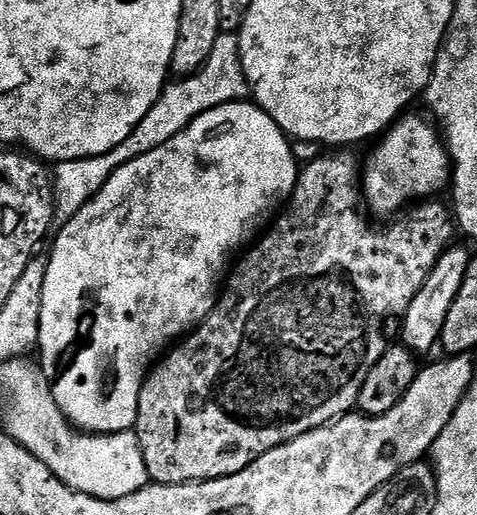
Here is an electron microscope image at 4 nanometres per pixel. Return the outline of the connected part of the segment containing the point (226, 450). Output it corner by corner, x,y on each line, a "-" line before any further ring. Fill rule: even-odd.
329,151
326,153
329,153
326,157
315,158
306,169
304,166
298,172
297,186
293,196
287,202
287,208
272,222
273,230
271,230
271,225
268,232
256,242
258,245
253,250
250,248
232,266
227,280
224,282
221,295
217,298
217,305
211,311
209,318
188,334
172,352
162,356
156,368
146,376
145,386
141,389
139,397
135,432
141,444
149,476
156,484
188,485
190,481
206,481
207,479
235,475
239,471
243,471
243,467
255,463
255,459
259,459
267,451
285,445
288,441
299,439
299,435
322,429
329,422
346,416
356,406
359,391
363,387
363,383
367,383
367,375
371,375
371,367
375,367
375,363
379,363
379,359
389,348
391,344
389,332
392,329
394,332
395,326
404,318
407,307
411,307
411,299
415,299
417,290
423,287
423,283
427,283
435,263
439,263
441,256
447,252
450,245
454,244
455,221
451,216
450,206
448,204
440,205
440,200
437,199
429,199
410,208
408,210
409,217
402,216
397,219
402,219
402,221
394,220
389,223
394,223
394,225
389,225
386,229
376,229
372,225
374,222
370,220
363,208
362,158
360,156
357,158
353,154
356,152
353,151

